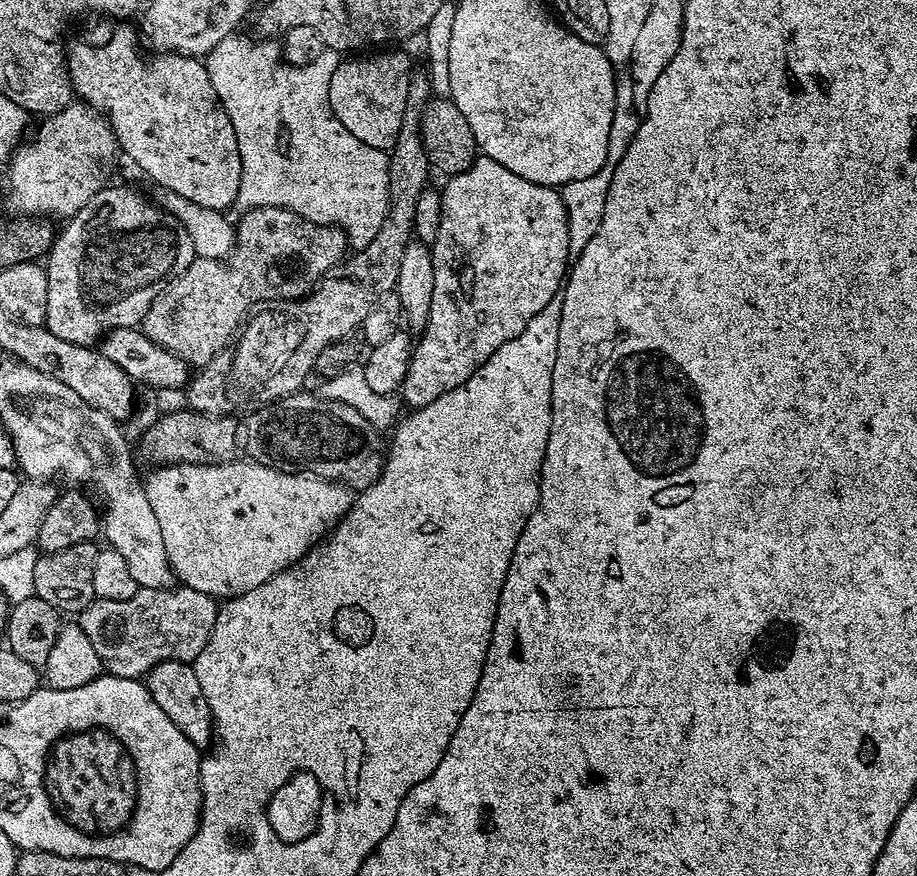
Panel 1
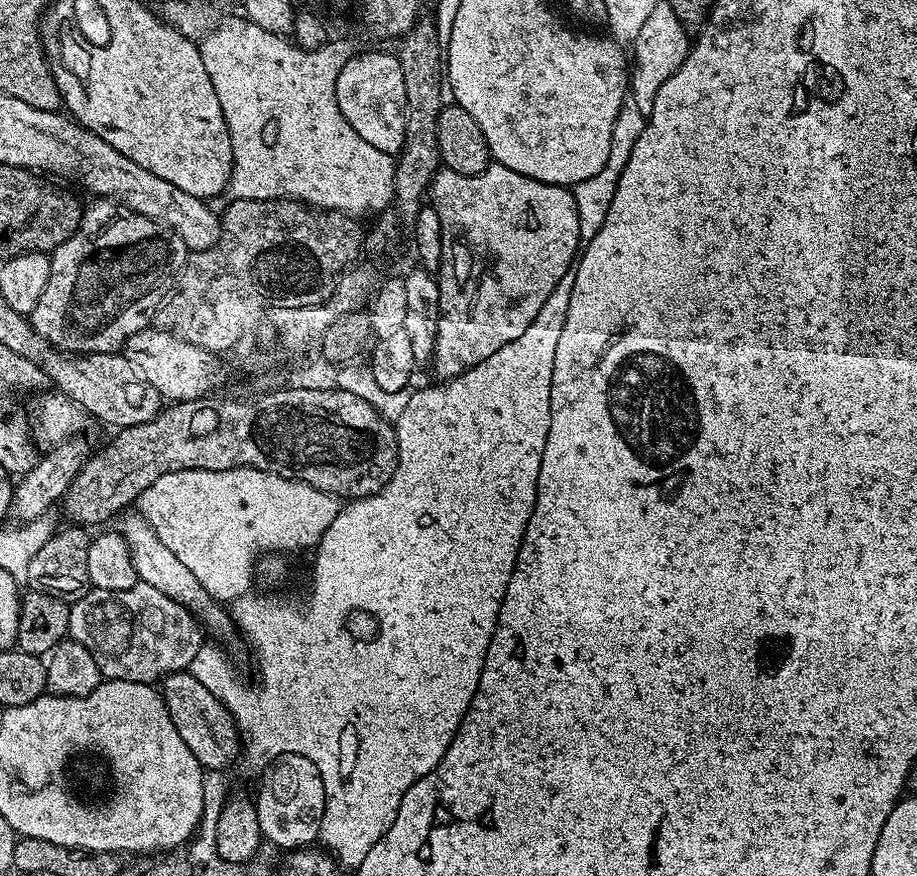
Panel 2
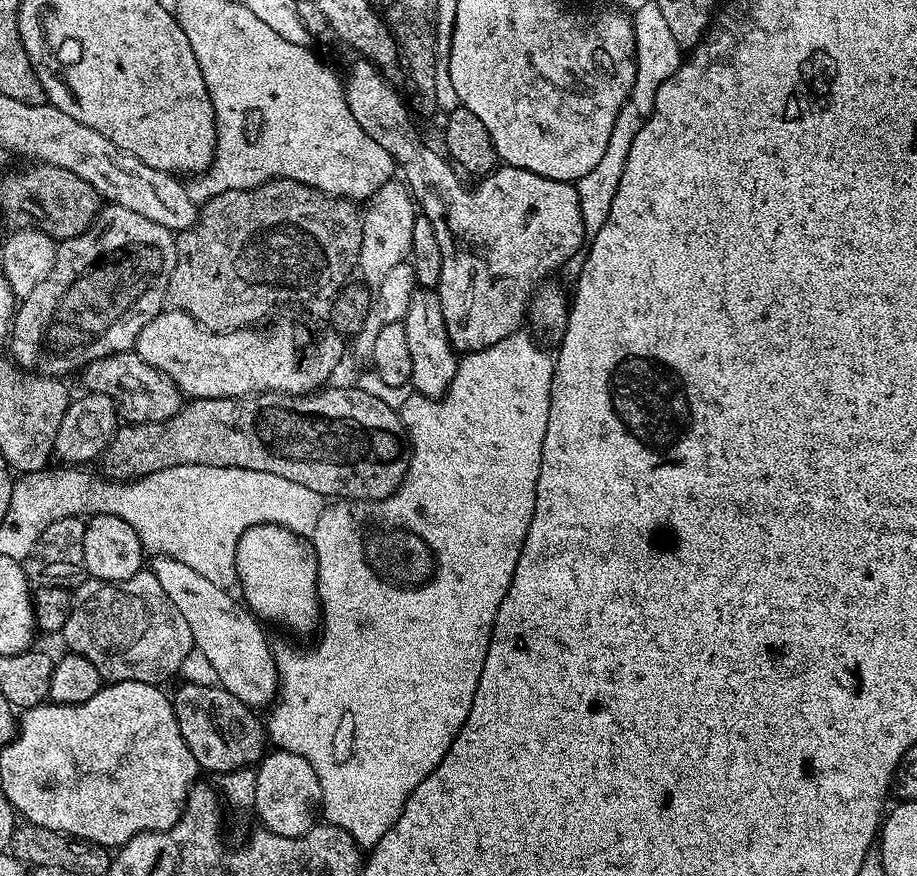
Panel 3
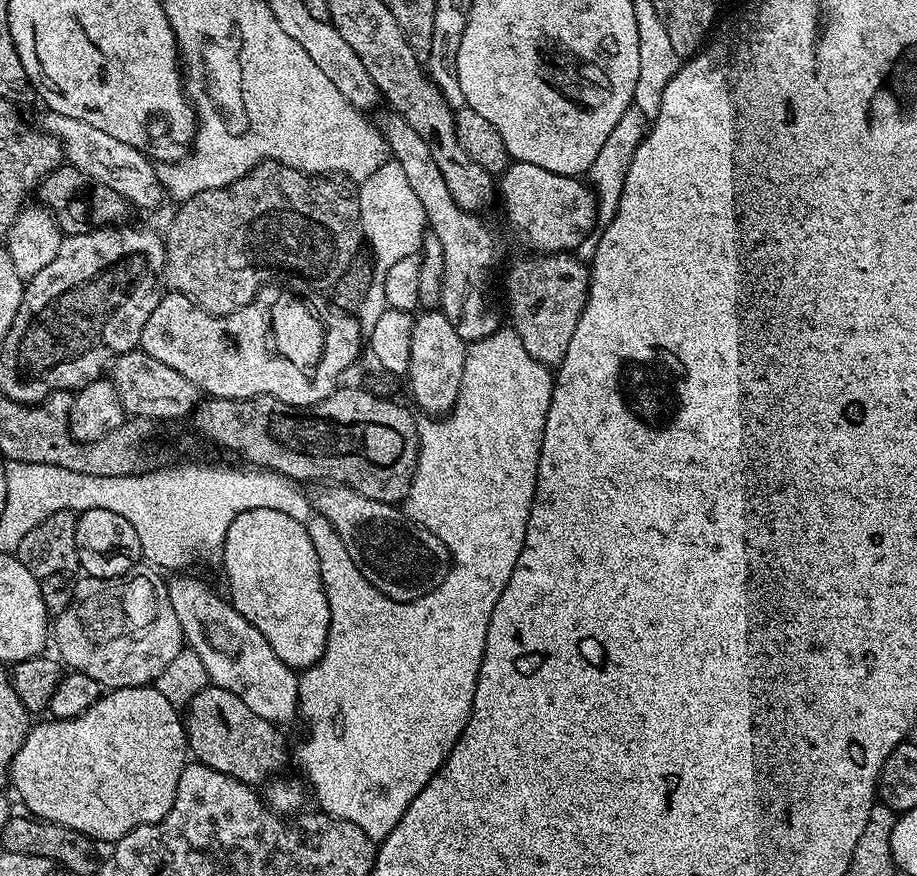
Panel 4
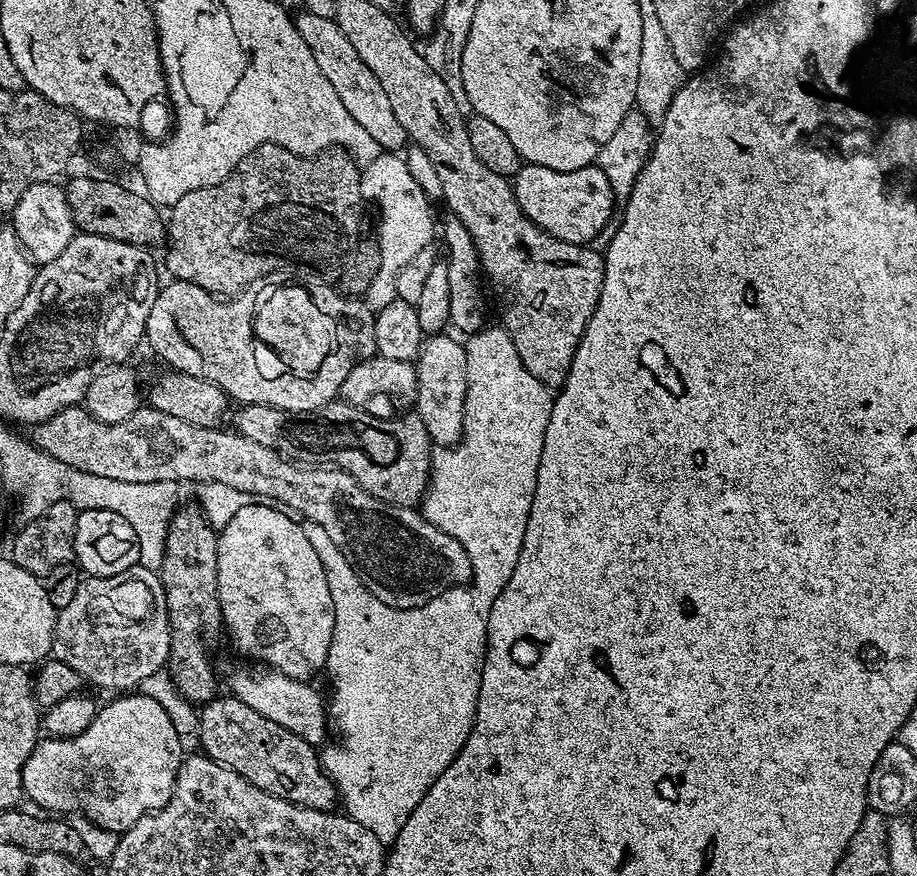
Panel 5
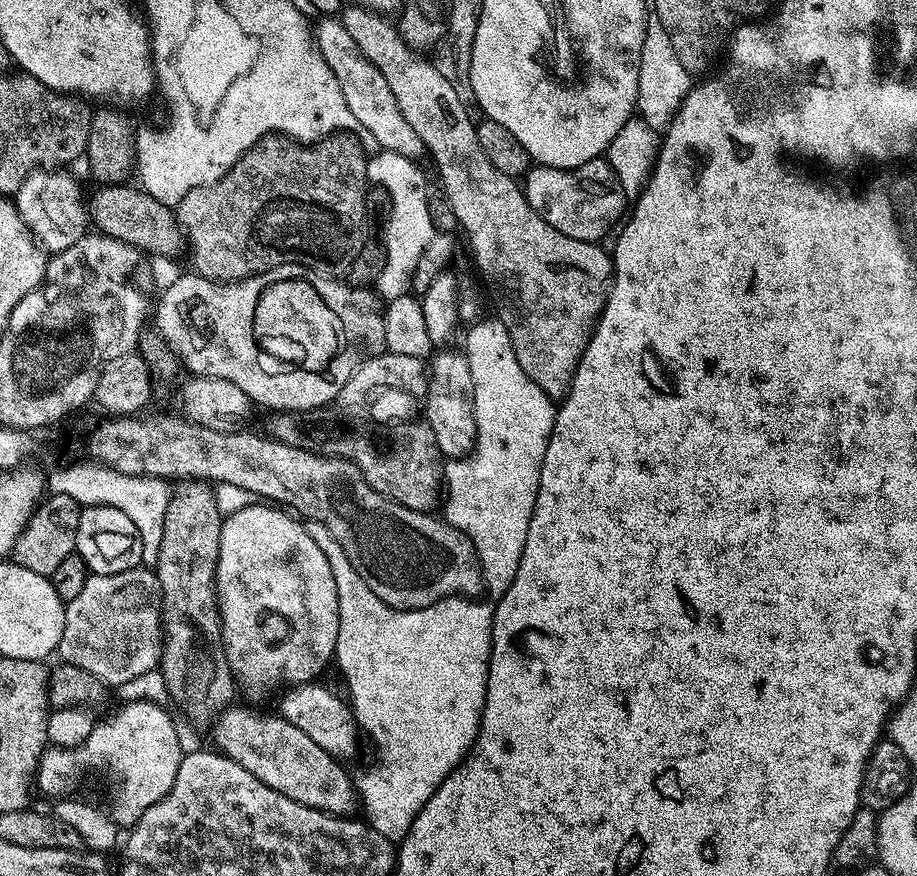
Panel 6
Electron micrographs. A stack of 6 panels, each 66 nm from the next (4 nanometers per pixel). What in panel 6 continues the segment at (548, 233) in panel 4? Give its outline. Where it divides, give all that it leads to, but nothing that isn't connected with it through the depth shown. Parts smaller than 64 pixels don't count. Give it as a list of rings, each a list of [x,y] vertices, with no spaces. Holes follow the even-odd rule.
[[[604,158],[591,160],[577,168],[532,166],[523,177],[522,187],[525,198],[536,213],[550,222],[554,230],[562,230],[562,234],[570,238],[603,241],[603,236],[621,223],[626,212],[626,197],[622,186]]]

